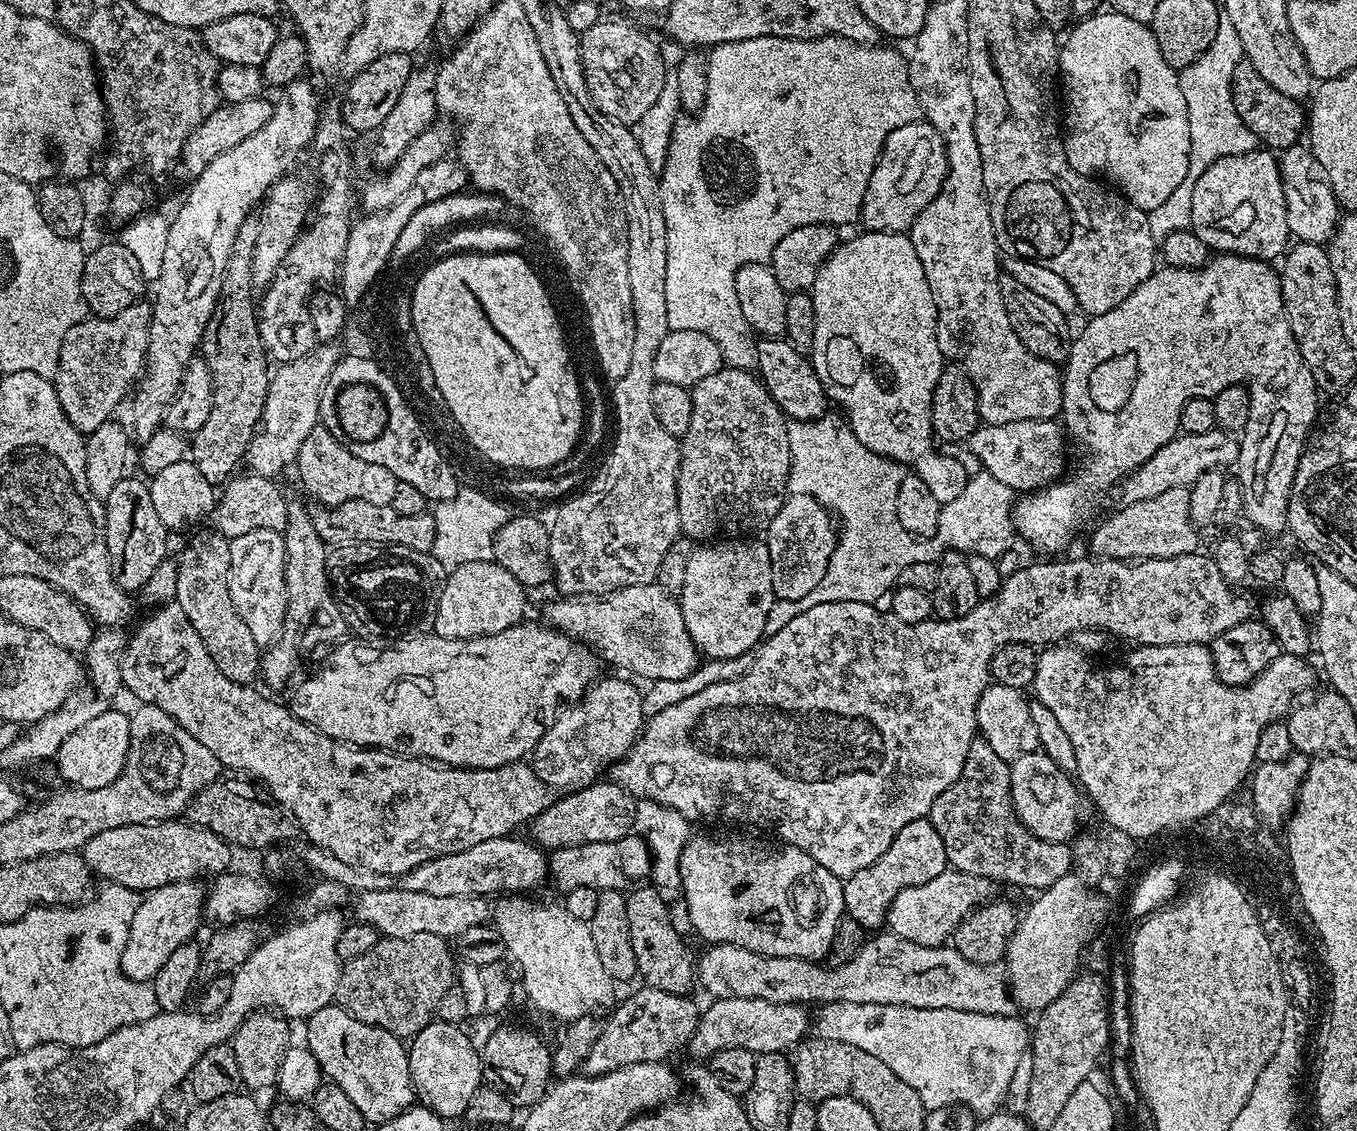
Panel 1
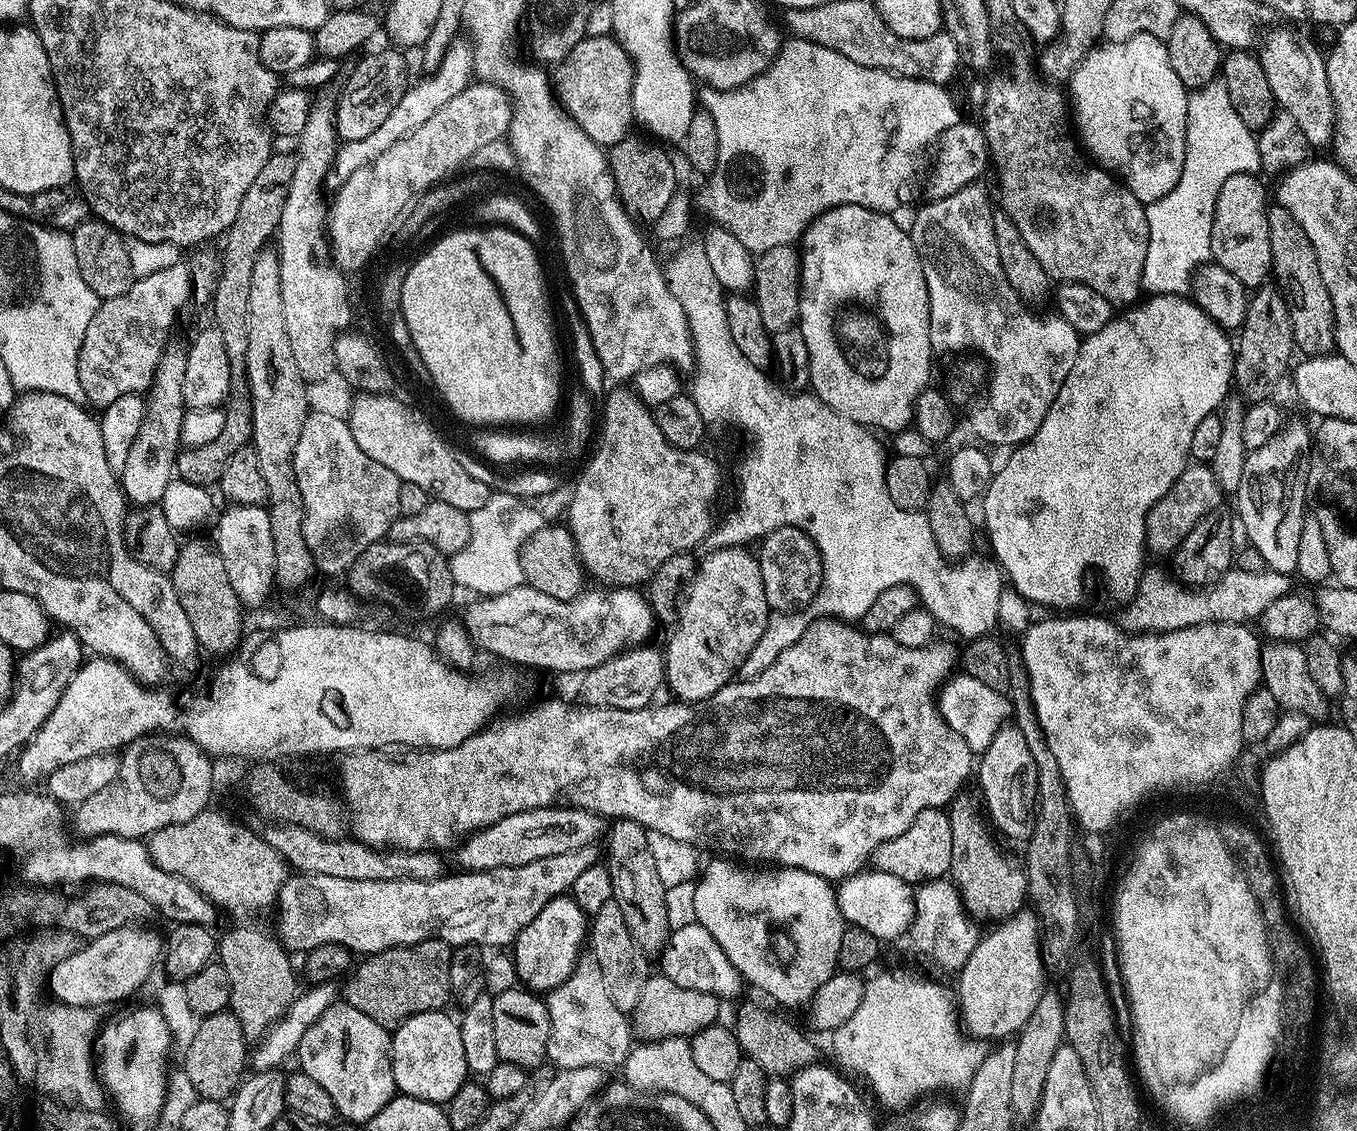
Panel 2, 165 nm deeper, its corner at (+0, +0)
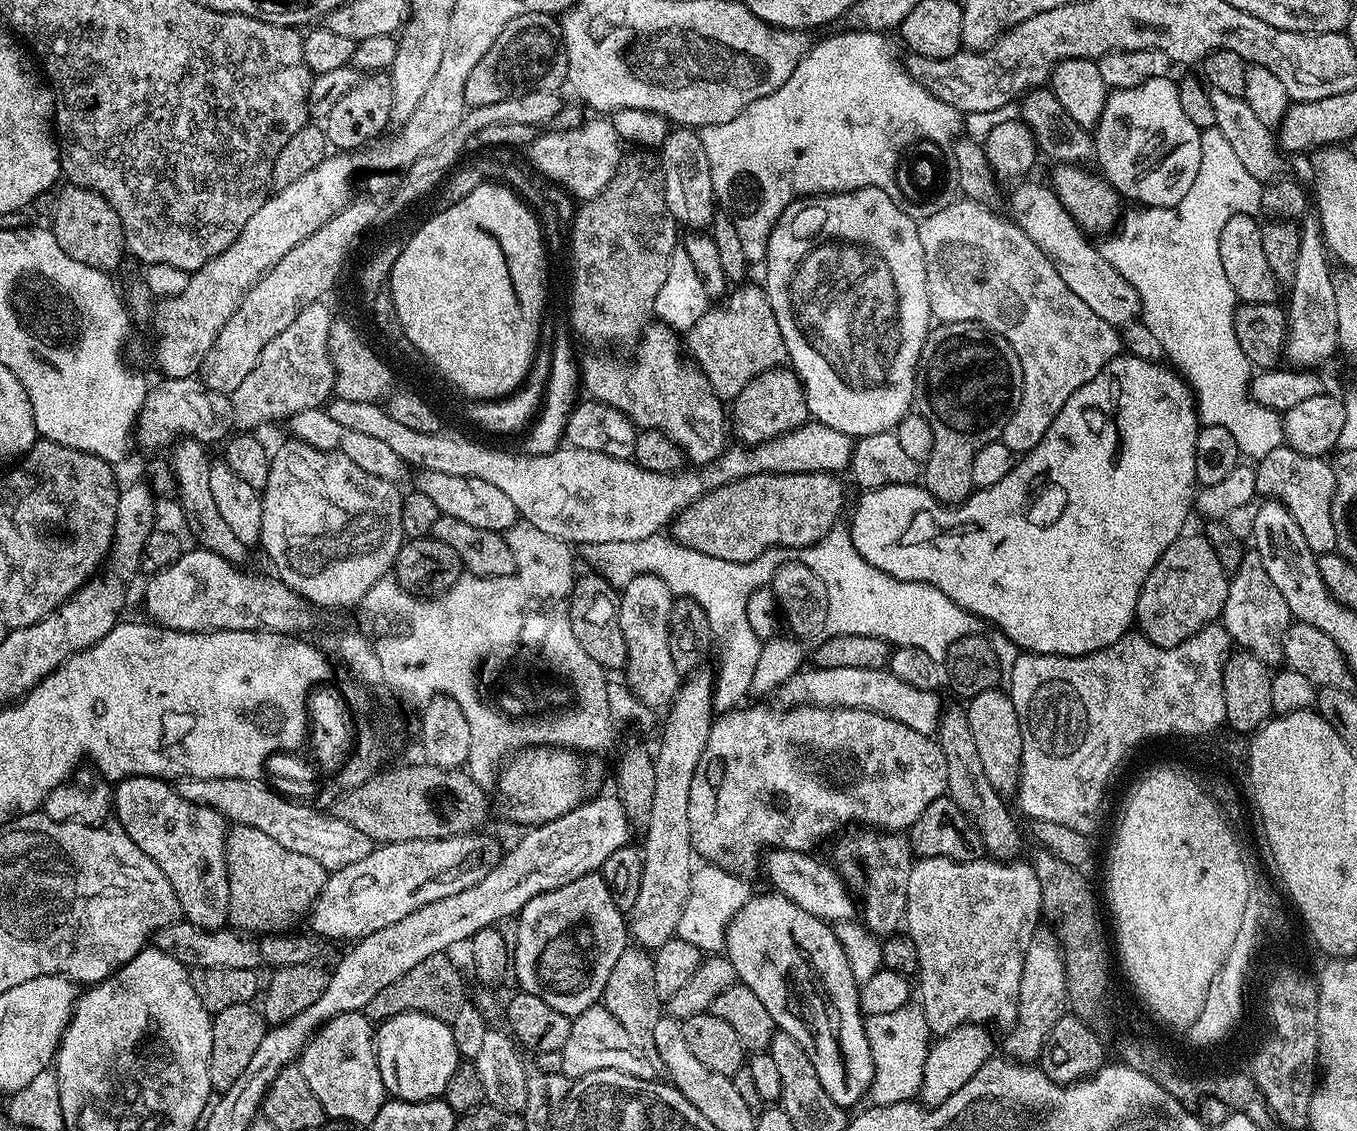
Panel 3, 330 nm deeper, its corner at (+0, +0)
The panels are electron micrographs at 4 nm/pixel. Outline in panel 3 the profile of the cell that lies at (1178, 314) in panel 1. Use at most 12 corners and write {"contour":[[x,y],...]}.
{"contour":[[1117,354],[932,544],[865,491],[864,560],[1020,650],[1125,636],[1194,504],[1197,401]]}

